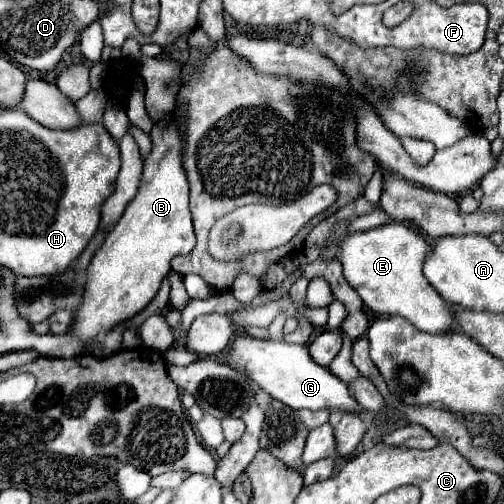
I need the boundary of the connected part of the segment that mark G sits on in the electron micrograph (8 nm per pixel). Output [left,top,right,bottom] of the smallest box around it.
[224,335,364,413]

